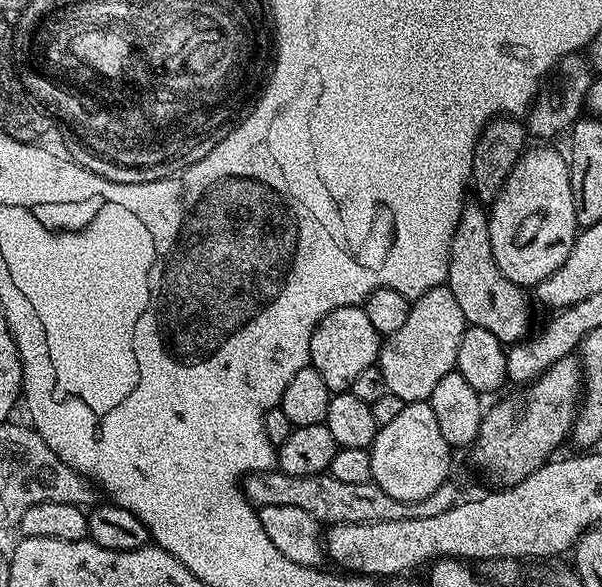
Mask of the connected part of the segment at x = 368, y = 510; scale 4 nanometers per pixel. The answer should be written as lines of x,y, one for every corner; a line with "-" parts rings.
280,470
257,471
248,475
240,484
248,502
255,508
268,505
292,505
296,509
304,509
304,513
312,513
319,523
331,525
336,523
371,523
372,521
408,521
416,517
436,517
440,513
448,513
460,501
458,487
453,481
447,481
436,489
424,501
396,501
396,497
388,497
384,489
380,489
373,481
364,485
351,485
349,481
336,481
328,473
312,477
292,477

